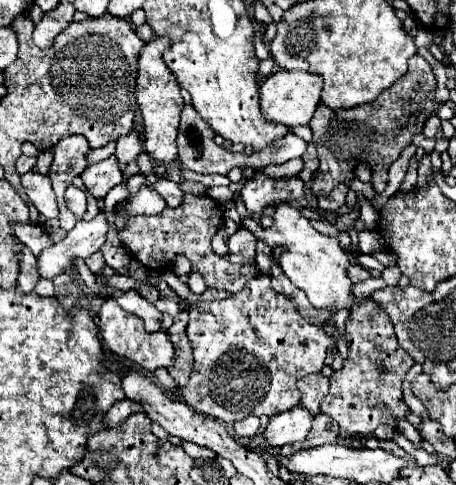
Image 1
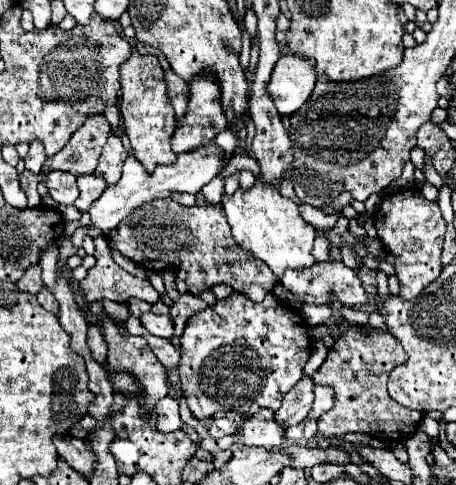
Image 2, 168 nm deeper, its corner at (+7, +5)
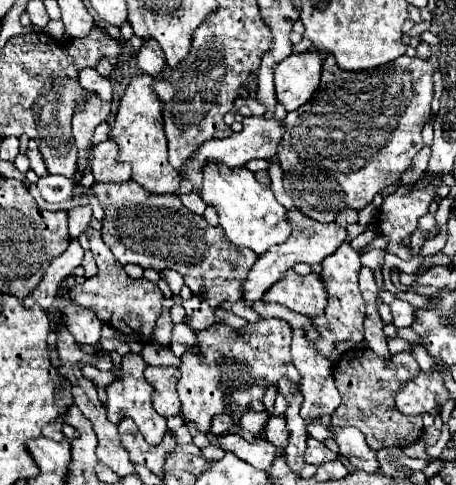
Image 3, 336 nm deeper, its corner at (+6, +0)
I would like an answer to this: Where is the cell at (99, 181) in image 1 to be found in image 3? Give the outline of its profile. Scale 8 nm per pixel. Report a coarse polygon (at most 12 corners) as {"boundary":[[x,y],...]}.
{"boundary":[[90,204],[68,212],[70,238],[78,238],[92,218]]}

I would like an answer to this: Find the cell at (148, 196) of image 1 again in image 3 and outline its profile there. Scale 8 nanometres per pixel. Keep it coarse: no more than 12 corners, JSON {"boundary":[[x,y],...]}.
{"boundary":[[262,116],[242,120],[244,130],[208,140],[188,160],[182,180],[200,192],[202,168],[214,160],[240,168],[276,156],[284,124]]}

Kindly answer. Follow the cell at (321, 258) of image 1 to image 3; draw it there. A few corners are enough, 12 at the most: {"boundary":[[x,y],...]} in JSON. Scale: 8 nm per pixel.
{"boundary":[[208,164],[200,196],[226,238],[260,256],[288,210],[246,168]]}

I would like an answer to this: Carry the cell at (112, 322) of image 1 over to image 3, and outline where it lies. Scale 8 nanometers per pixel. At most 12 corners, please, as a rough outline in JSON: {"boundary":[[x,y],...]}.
{"boundary":[[142,354],[122,356],[106,386],[108,420],[128,416],[148,444],[160,444],[166,418],[152,406]]}

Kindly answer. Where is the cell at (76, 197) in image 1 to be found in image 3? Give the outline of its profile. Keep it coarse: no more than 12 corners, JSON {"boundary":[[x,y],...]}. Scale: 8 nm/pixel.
{"boundary":[[46,174],[38,190],[46,202],[72,198],[74,182],[66,176]]}

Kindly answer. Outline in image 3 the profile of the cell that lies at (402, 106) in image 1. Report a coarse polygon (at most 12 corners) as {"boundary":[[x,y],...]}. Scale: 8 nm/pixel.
{"boundary":[[440,40],[370,72],[324,60],[286,116],[302,214],[362,210],[424,146]]}

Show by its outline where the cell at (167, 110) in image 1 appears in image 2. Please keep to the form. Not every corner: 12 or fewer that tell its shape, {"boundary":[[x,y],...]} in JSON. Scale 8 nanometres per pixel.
{"boundary":[[121,65],[123,127],[147,173],[169,165],[175,111],[163,67]]}

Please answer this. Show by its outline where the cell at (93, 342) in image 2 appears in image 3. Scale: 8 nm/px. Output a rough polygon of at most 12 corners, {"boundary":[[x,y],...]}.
{"boundary":[[58,300],[76,344],[100,340],[102,322],[72,300]]}

